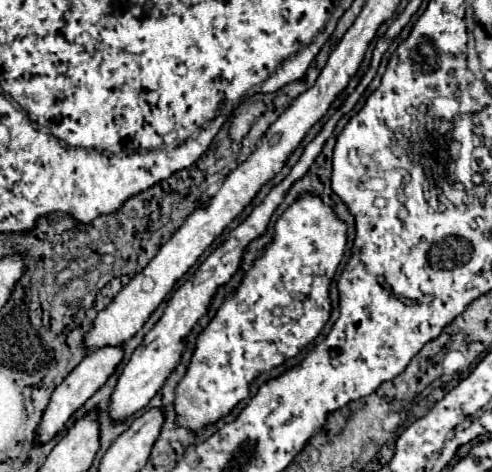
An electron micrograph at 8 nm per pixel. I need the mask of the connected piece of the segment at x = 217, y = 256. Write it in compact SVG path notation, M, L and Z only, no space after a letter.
M379 48L375 50L373 60L371 60L365 76L363 76L361 82L357 84L355 92L347 96L347 100L341 104L341 108L337 108L337 110L331 114L331 118L325 122L325 126L321 128L321 132L305 146L301 158L299 158L297 164L291 168L291 172L289 172L277 186L273 186L273 188L269 190L269 194L265 196L265 202L261 202L261 204L227 236L227 240L225 240L221 246L217 246L217 248L205 258L205 262L195 270L195 274L171 296L171 300L167 302L167 308L165 308L163 316L161 316L159 322L145 334L143 342L137 346L137 350L133 352L133 356L129 358L129 362L125 364L121 376L117 378L117 386L115 386L115 390L113 390L111 398L109 398L109 418L111 418L115 424L121 424L121 422L125 422L129 416L133 416L133 414L137 414L139 410L143 410L143 408L149 404L149 400L157 394L157 390L163 386L163 382L167 380L167 376L171 374L171 370L173 370L173 368L177 366L177 362L181 360L181 354L183 354L183 350L185 350L185 344L183 344L185 336L191 332L191 328L195 326L195 322L207 312L209 302L211 302L215 290L217 290L221 284L225 284L225 282L237 272L239 260L241 260L241 254L243 254L243 248L247 246L247 242L251 242L253 238L257 238L257 236L261 236L261 234L265 232L265 228L267 228L267 224L269 224L269 218L271 218L271 214L275 212L275 208L283 202L285 192L291 188L291 184L293 184L295 180L299 180L299 178L305 176L305 172L309 170L309 166L311 166L313 160L317 158L317 154L323 150L323 144L325 144L325 140L331 136L337 120L355 106L355 102L361 98L361 94L365 92L365 88L367 88L369 82L373 80L375 72L377 72L377 68L379 68L379 60L381 60L381 54L379 54L379 52L385 52L385 50L379 50Z

